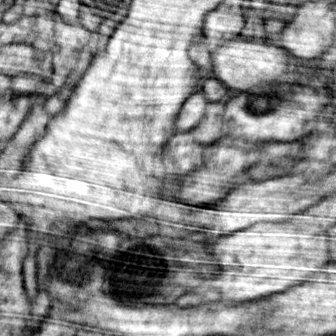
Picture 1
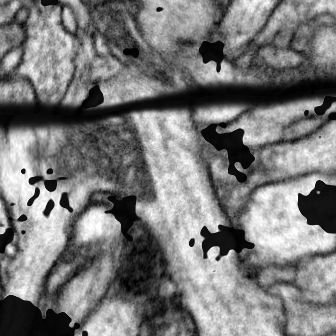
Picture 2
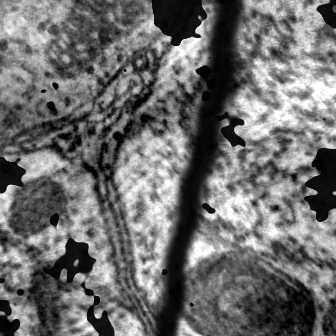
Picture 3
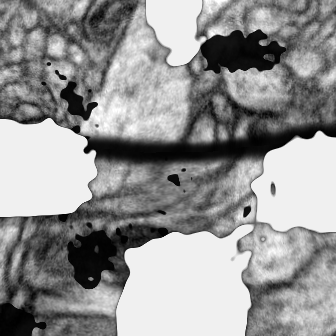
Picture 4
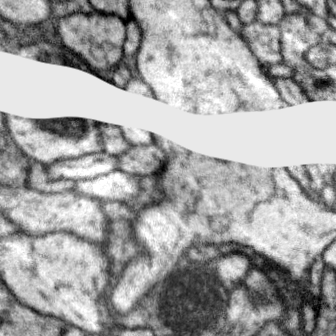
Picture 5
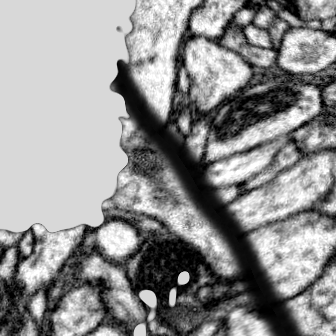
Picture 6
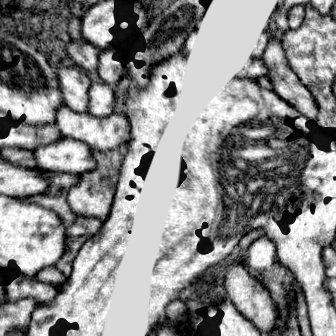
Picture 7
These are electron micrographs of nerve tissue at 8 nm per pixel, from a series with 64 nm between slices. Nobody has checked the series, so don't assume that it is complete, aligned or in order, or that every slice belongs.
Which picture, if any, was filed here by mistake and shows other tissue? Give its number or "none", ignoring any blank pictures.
3

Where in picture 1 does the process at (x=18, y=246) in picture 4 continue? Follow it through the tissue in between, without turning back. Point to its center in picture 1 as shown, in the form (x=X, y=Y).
(x=30, y=268)

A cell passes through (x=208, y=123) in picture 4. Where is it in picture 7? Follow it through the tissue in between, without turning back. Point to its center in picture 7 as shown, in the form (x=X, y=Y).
(x=102, y=98)

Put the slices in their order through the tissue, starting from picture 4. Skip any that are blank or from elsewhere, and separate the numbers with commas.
4, 1, 5, 6, 2, 7

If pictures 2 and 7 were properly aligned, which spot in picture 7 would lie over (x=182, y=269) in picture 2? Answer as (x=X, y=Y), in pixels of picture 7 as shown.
(x=158, y=294)

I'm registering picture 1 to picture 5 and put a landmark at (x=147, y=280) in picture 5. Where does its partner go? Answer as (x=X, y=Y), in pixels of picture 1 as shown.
(x=183, y=256)

